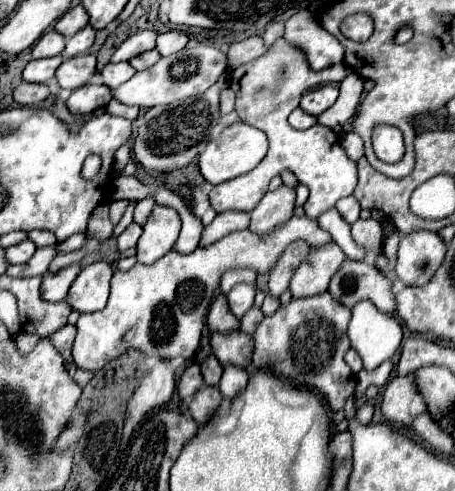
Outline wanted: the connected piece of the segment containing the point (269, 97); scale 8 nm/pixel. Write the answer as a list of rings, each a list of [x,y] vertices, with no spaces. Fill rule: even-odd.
[[[278,37],[274,45],[262,57],[230,73],[230,85],[232,89],[236,89],[236,111],[240,119],[264,131],[270,141],[270,147],[268,147],[266,157],[250,173],[212,187],[210,203],[216,213],[228,211],[228,209],[252,211],[258,205],[260,197],[268,191],[270,179],[280,175],[282,171],[292,171],[298,177],[298,181],[308,187],[308,201],[305,202],[303,208],[310,219],[318,219],[318,215],[332,209],[338,199],[352,195],[358,183],[356,161],[348,159],[348,155],[338,143],[336,133],[324,125],[314,125],[306,131],[298,131],[290,127],[288,123],[288,115],[298,107],[304,91],[314,89],[320,83],[340,83],[348,73],[352,73],[352,69],[344,63],[326,67],[322,71],[310,69],[302,49],[298,51],[284,37]],[[240,71],[246,71],[246,73],[242,75]]]

